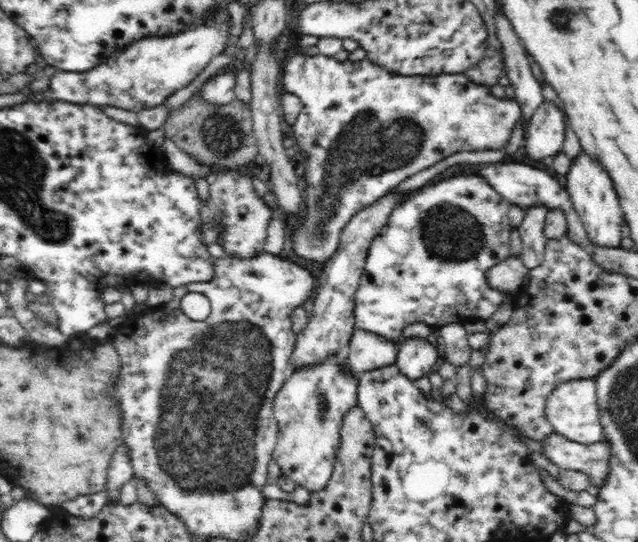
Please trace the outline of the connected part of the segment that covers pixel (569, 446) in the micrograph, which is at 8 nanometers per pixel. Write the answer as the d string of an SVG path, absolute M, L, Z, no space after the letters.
M552 432L540 445L544 457L560 470L581 471L588 476L591 485L598 487L606 482L610 451L607 441L584 444Z

